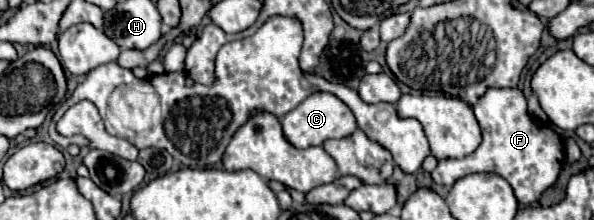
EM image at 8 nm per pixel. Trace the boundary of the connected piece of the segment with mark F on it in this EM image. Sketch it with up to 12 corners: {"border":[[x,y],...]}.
{"border":[[492,88],[474,106],[482,144],[440,160],[432,180],[468,174],[510,182],[536,202],[564,162],[520,88]]}

